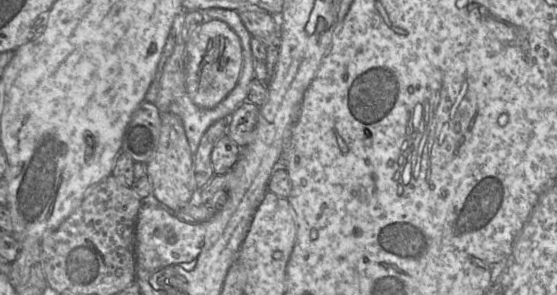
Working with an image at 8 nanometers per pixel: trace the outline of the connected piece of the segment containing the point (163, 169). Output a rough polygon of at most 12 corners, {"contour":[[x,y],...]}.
{"contour":[[160,111],[146,164],[155,201],[171,212],[197,190],[181,119]]}

